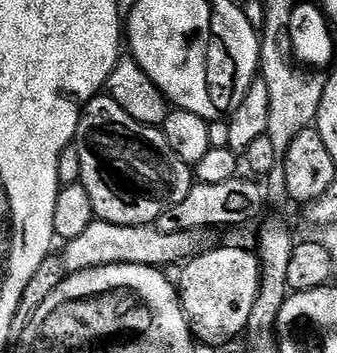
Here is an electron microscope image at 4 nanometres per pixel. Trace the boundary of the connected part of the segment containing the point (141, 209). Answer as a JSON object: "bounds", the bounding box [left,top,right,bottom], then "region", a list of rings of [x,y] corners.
{"bounds":[74,93,196,226],"region":[[[105,93],[99,94],[91,103],[85,104],[82,107],[82,120],[78,123],[78,132],[74,134],[74,143],[80,153],[80,173],[82,174],[80,182],[84,185],[84,189],[88,189],[88,197],[92,197],[92,209],[95,216],[104,222],[111,222],[112,225],[120,226],[148,226],[157,224],[158,218],[165,211],[172,209],[172,205],[180,205],[180,201],[184,201],[184,197],[188,197],[188,193],[194,188],[196,180],[191,164],[180,161],[180,157],[176,157],[172,145],[168,145],[165,137],[160,137],[160,129],[146,127],[143,123],[136,125],[136,120],[128,117],[128,113],[120,113],[120,105],[116,105],[116,101],[112,101],[110,96]]]}

